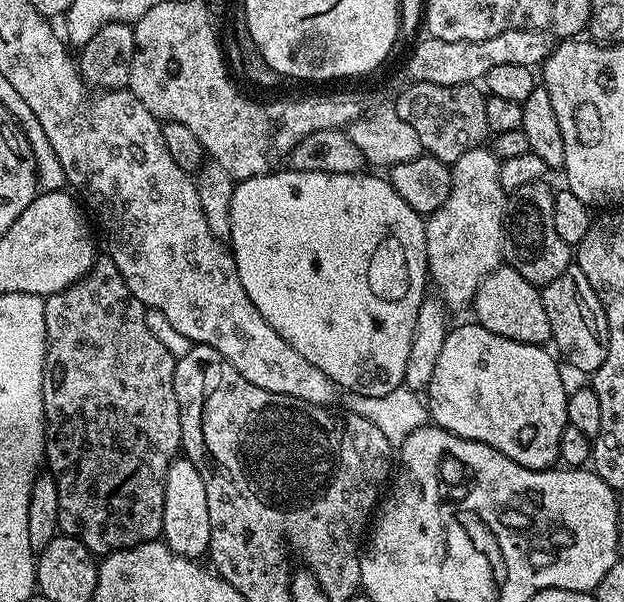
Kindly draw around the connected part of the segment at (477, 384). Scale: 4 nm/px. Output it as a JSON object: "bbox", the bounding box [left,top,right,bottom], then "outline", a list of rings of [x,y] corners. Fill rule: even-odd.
{"bbox":[427,324,569,470],"outline":[[[476,324],[454,325],[447,340],[443,340],[443,352],[439,352],[435,376],[431,376],[427,391],[428,417],[444,430],[467,440],[487,444],[503,452],[503,456],[532,470],[556,467],[559,462],[559,436],[563,436],[563,428],[569,425],[569,395],[567,385],[561,379],[561,370],[557,367],[558,359],[547,351],[545,346],[507,340],[507,336],[499,336]]]}

